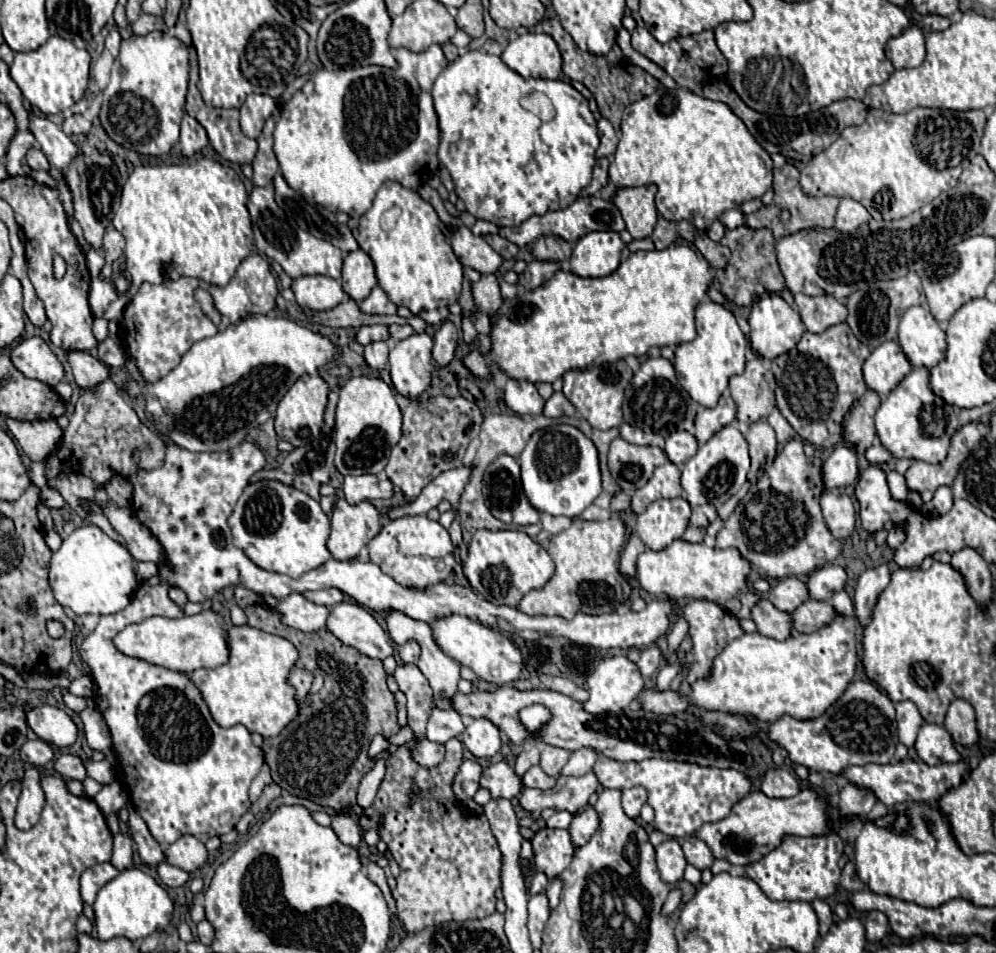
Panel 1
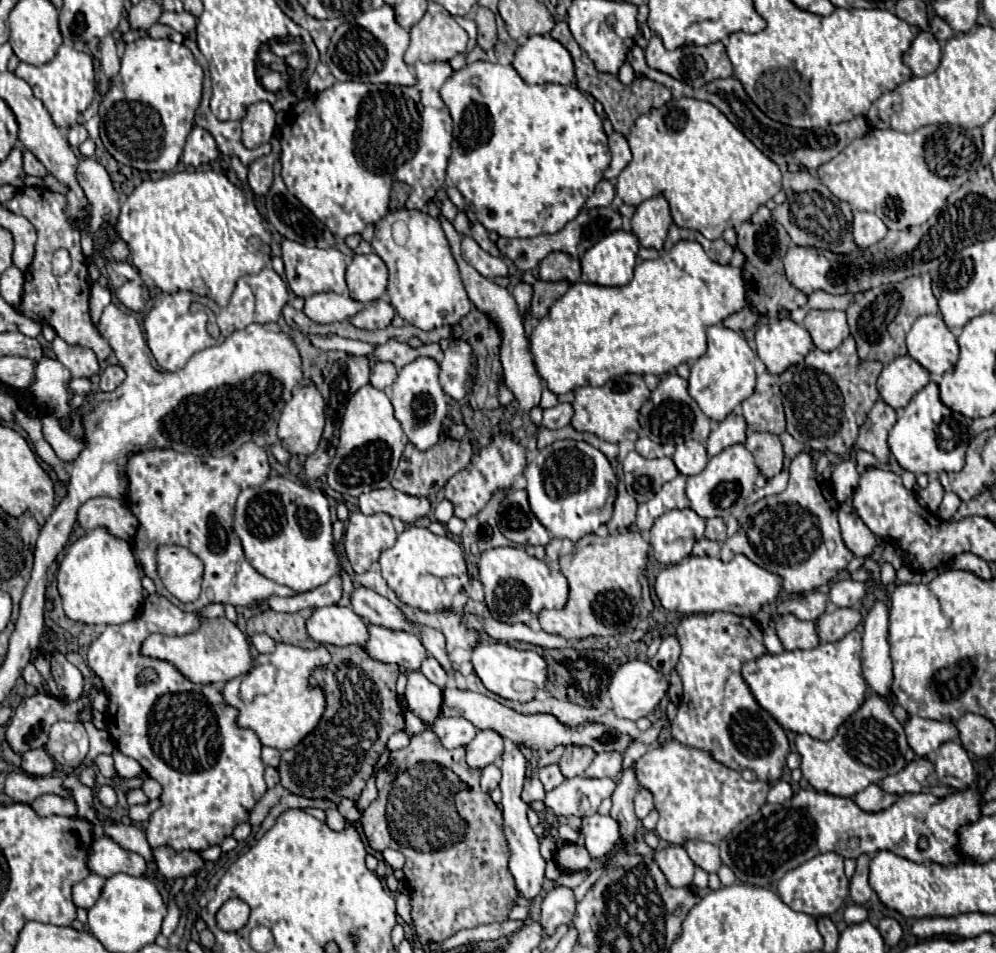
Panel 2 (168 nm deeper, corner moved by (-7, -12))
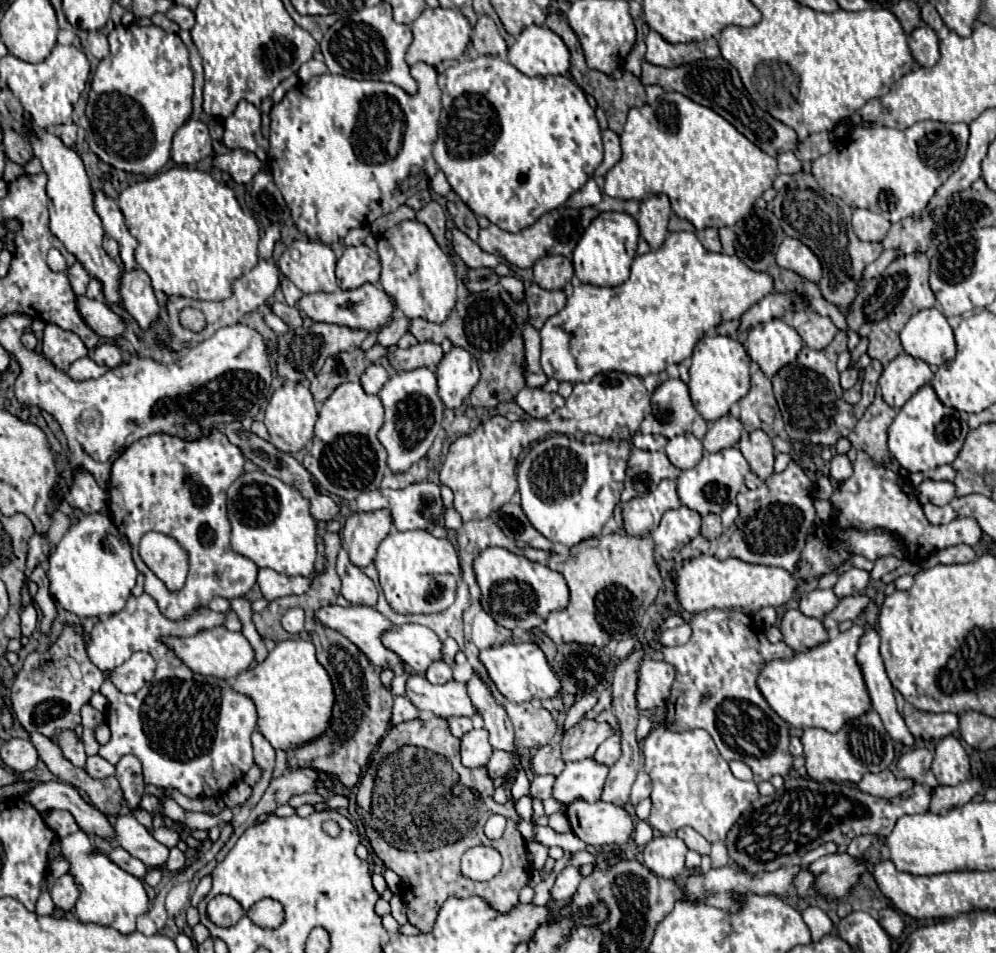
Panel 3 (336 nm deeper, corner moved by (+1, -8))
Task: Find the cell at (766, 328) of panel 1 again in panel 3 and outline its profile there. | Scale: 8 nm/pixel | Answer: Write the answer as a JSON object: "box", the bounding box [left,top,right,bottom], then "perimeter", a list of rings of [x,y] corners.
{"box":[746,319,802,377],"perimeter":[[[784,319],[758,323],[748,331],[746,351],[766,377],[776,375],[784,365],[792,363],[800,349],[802,337]]]}

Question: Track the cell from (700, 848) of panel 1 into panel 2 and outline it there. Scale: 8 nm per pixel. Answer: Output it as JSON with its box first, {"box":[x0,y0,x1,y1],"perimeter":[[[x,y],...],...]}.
{"box":[684,839,722,873],"perimeter":[[[690,839],[688,843],[684,843],[684,849],[688,851],[688,855],[694,861],[694,865],[702,867],[708,873],[716,873],[720,869],[720,865],[722,865],[720,851],[712,843],[698,841],[698,839]]]}

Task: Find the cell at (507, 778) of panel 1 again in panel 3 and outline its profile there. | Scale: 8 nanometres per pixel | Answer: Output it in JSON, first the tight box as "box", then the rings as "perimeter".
{"box":[530,775,554,799],"perimeter":[[[536,775],[530,781],[530,797],[548,799],[552,795],[552,783],[554,783],[552,775]]]}

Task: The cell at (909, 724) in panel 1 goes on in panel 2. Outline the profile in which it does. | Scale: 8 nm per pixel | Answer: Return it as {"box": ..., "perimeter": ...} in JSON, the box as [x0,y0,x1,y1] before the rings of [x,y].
{"box":[906,715,958,757],"perimeter":[[[912,715],[906,723],[906,735],[908,745],[914,749],[914,753],[918,757],[926,757],[936,751],[942,743],[954,741],[958,737],[958,731],[954,723],[942,723]]]}

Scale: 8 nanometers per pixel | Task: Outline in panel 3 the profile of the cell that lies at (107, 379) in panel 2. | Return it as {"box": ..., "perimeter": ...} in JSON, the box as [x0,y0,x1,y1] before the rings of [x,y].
{"box":[92,343,122,369],"perimeter":[[[102,343],[92,353],[92,359],[98,365],[106,365],[108,369],[114,369],[114,367],[118,367],[122,363],[122,353],[120,353],[120,347],[116,347],[112,343]]]}

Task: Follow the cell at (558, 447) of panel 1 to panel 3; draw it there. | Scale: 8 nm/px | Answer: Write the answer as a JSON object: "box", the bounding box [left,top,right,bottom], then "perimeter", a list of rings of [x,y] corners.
{"box":[518,435,628,547],"perimeter":[[[550,435],[534,445],[518,469],[522,509],[534,529],[566,547],[574,547],[588,537],[598,537],[614,505],[620,501],[628,453],[628,441],[586,445],[568,435]]]}

